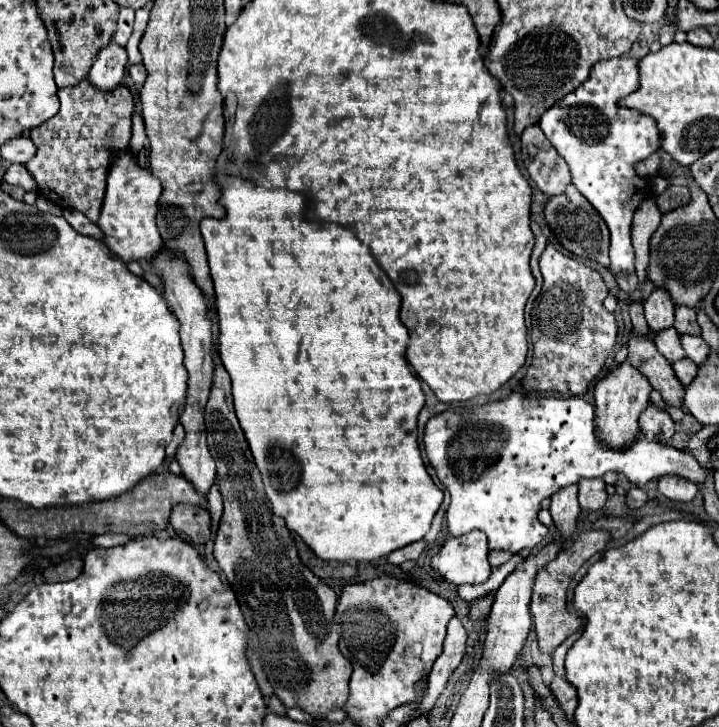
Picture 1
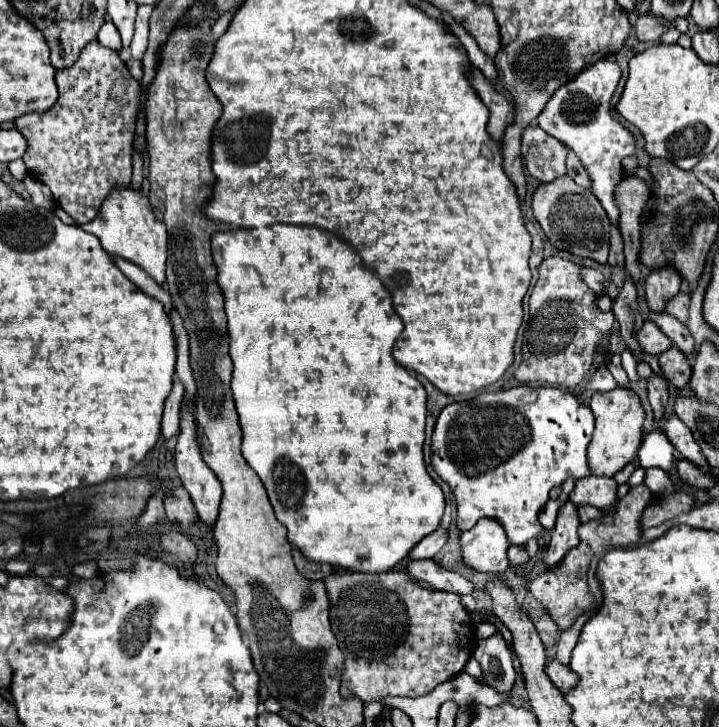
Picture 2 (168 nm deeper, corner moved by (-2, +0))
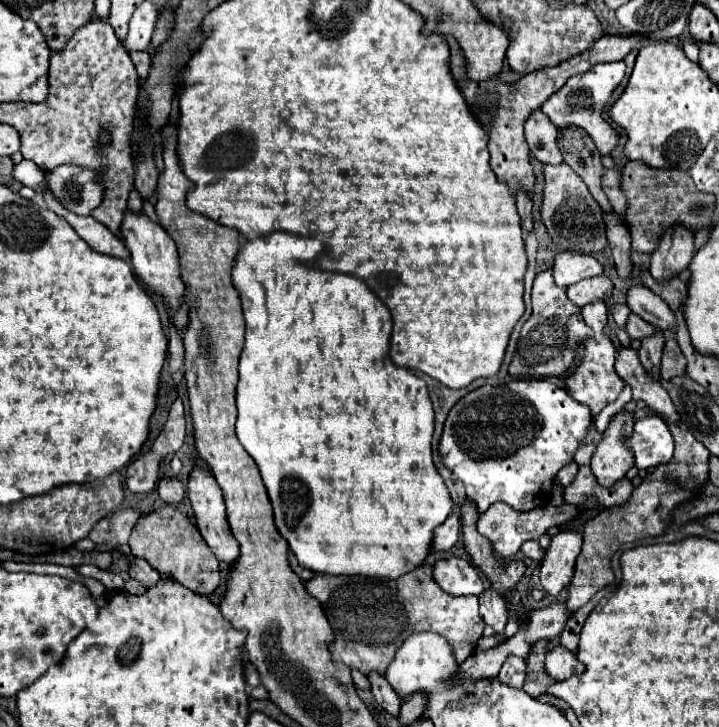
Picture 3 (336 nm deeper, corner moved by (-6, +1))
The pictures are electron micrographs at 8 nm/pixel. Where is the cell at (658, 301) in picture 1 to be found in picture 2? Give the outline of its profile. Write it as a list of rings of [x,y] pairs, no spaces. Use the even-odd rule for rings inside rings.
[[[659,267],[653,269],[651,275],[645,279],[645,293],[647,293],[647,303],[649,309],[665,309],[665,301],[673,297],[681,289],[681,275],[675,267]]]

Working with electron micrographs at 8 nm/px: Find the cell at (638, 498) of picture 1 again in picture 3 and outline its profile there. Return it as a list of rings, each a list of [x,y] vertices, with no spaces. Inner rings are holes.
[[[493,504],[489,506],[489,510],[485,514],[479,516],[477,520],[477,532],[481,536],[487,536],[493,544],[493,550],[503,556],[503,558],[511,558],[519,552],[519,546],[527,540],[539,540],[541,534],[545,534],[549,528],[553,526],[561,526],[561,524],[567,524],[575,518],[581,518],[583,516],[583,508],[581,506],[575,506],[575,504],[563,504],[563,506],[553,506],[553,504],[547,504],[547,506],[541,506],[541,508],[535,508],[533,512],[517,512],[515,508],[509,508],[509,504]]]

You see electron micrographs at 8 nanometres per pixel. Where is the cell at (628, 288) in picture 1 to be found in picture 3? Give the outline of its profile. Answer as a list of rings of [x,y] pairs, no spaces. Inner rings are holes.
[[[579,128],[561,130],[559,148],[563,150],[565,164],[569,164],[581,176],[581,180],[587,184],[591,196],[601,204],[603,212],[605,214],[613,212],[613,206],[601,186],[601,176],[603,176],[605,168],[601,164],[601,156],[595,150],[595,144],[591,142],[591,138]]]

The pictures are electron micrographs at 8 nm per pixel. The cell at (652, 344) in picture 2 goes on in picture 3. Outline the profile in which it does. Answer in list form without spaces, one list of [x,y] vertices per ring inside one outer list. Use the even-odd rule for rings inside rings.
[[[631,314],[631,316],[629,316],[625,330],[627,330],[627,334],[629,334],[631,338],[635,338],[635,340],[643,340],[643,338],[651,336],[653,332],[657,332],[655,326],[651,326],[649,322],[645,322],[645,320],[639,318],[637,314]]]

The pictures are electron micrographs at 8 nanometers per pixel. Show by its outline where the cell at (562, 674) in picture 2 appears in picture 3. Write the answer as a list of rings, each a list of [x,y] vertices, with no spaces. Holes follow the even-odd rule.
[[[563,646],[553,648],[545,656],[545,672],[555,680],[567,680],[575,674],[583,674],[585,666],[575,658],[573,652],[569,652]]]

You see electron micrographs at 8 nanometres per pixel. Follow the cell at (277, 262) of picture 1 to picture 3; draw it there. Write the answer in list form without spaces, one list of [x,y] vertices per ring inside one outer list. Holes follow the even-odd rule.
[[[271,232],[267,236],[247,240],[241,252],[237,252],[231,280],[241,296],[245,316],[245,344],[239,360],[237,384],[237,438],[259,466],[261,478],[273,504],[277,530],[289,542],[289,548],[297,556],[301,566],[323,574],[363,574],[377,578],[399,578],[401,574],[411,572],[425,560],[431,548],[433,530],[445,522],[453,508],[449,490],[431,460],[433,406],[425,380],[415,376],[411,370],[397,368],[389,360],[389,340],[393,330],[393,318],[389,308],[385,308],[385,304],[377,298],[375,292],[369,292],[365,280],[355,278],[351,274],[337,274],[313,268],[311,264],[325,256],[325,252],[325,242],[319,236],[299,236],[291,232]]]

